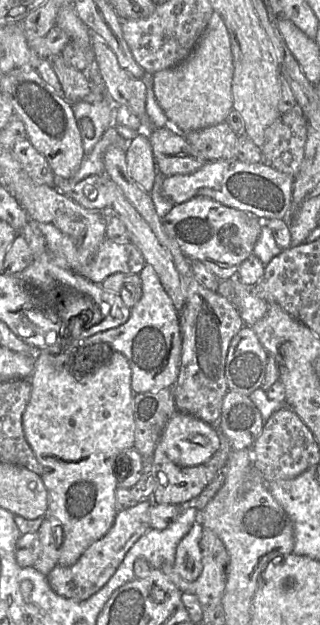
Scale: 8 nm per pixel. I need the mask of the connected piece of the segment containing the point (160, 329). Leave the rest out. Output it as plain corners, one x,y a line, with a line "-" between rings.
146,263
138,275
142,282
142,296
131,309
129,319
116,328
89,337
81,345
85,347
95,344
93,348
110,345
113,351
122,353
131,368
131,388
134,395
163,388
173,389
178,378
182,350
179,313
160,283
157,273

